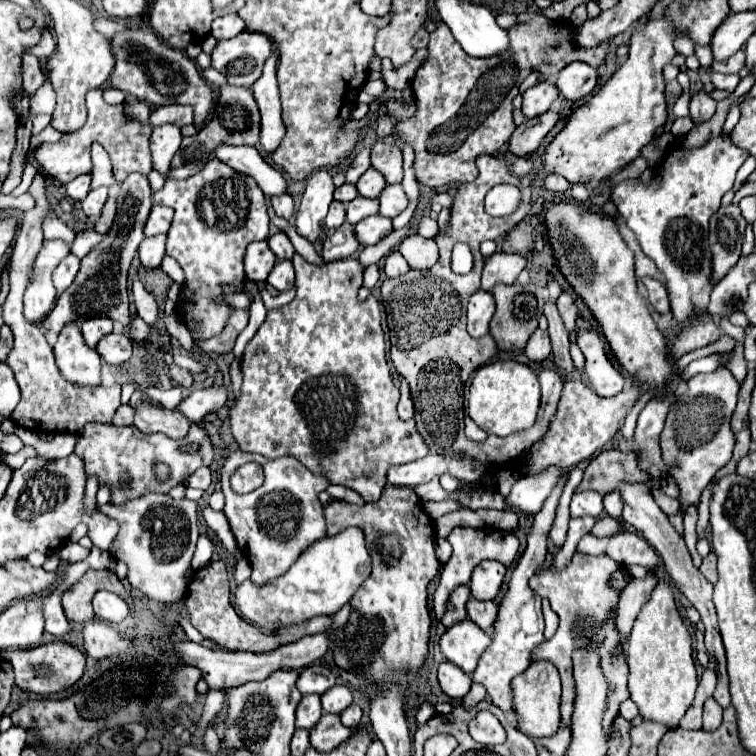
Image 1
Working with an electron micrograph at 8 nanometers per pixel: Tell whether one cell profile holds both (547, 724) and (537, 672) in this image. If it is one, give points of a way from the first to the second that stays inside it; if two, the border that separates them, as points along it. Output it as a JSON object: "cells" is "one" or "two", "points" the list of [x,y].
{"cells":"one","points":[[528,699]]}

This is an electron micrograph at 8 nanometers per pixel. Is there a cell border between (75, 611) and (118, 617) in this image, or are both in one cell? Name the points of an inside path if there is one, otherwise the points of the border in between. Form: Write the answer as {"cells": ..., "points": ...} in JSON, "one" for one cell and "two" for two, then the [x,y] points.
{"cells":"two","points":[[95,618],[92,599],[98,591],[108,590],[119,595],[123,600],[128,601]]}

